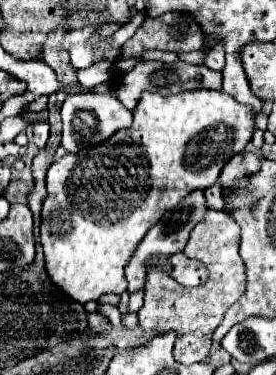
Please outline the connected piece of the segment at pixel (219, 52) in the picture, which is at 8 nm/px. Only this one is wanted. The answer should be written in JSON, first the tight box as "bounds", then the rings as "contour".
{"bounds":[204,44,224,70],"contour":[[[216,44],[212,50],[208,50],[206,58],[204,58],[204,64],[212,70],[222,70],[224,68],[224,46]]]}

